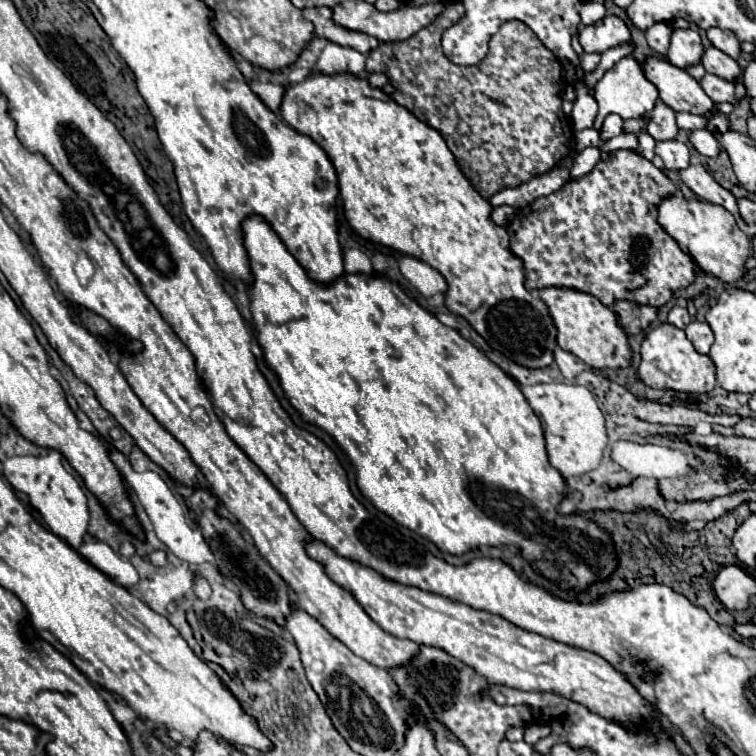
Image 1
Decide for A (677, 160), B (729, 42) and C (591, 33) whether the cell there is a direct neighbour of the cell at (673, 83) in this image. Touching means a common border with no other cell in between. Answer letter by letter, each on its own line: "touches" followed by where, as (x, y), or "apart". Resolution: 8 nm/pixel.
A: apart
B: apart
C: apart

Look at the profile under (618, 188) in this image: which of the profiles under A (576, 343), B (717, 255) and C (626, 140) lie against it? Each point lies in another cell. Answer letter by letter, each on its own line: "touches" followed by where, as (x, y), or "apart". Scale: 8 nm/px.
A: touches (578, 290)
B: touches (669, 234)
C: touches (623, 149)

